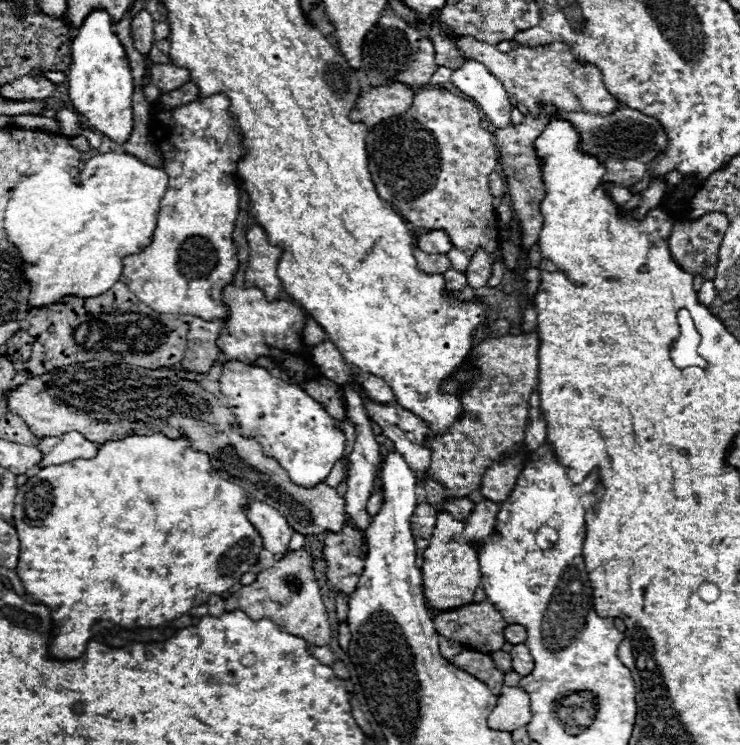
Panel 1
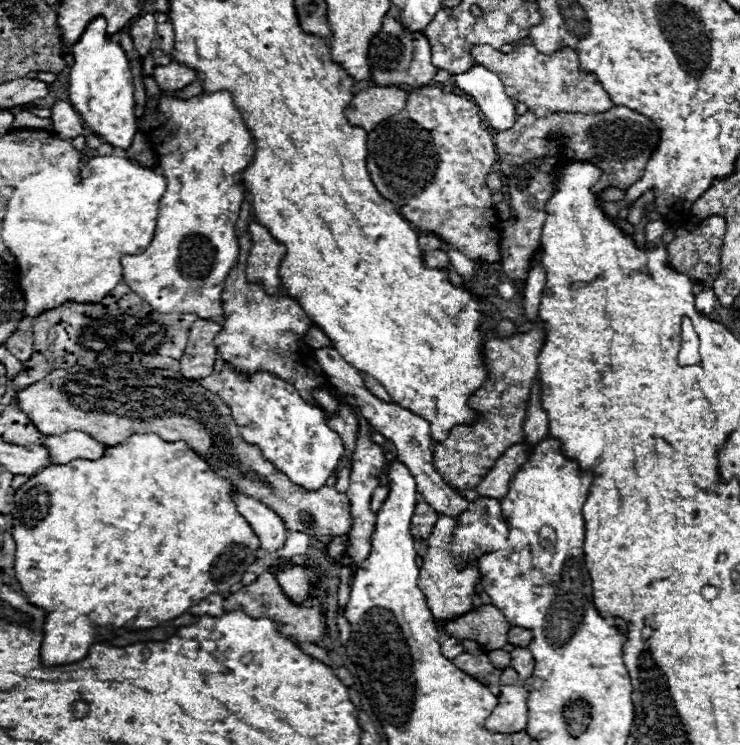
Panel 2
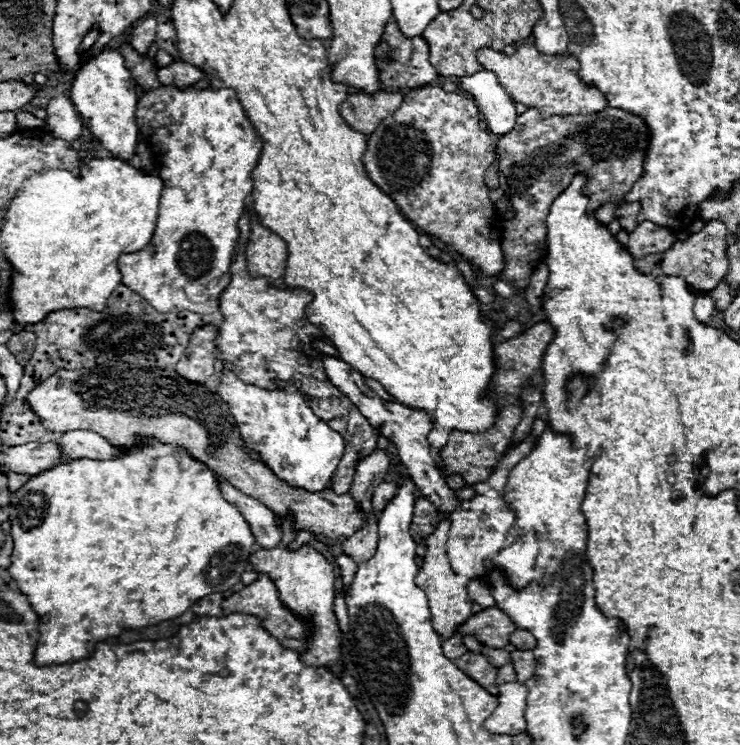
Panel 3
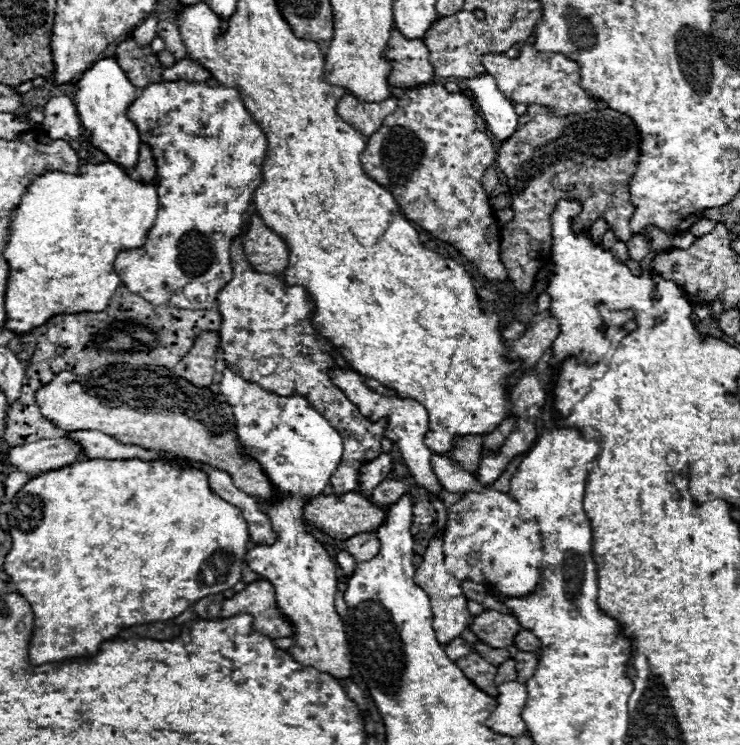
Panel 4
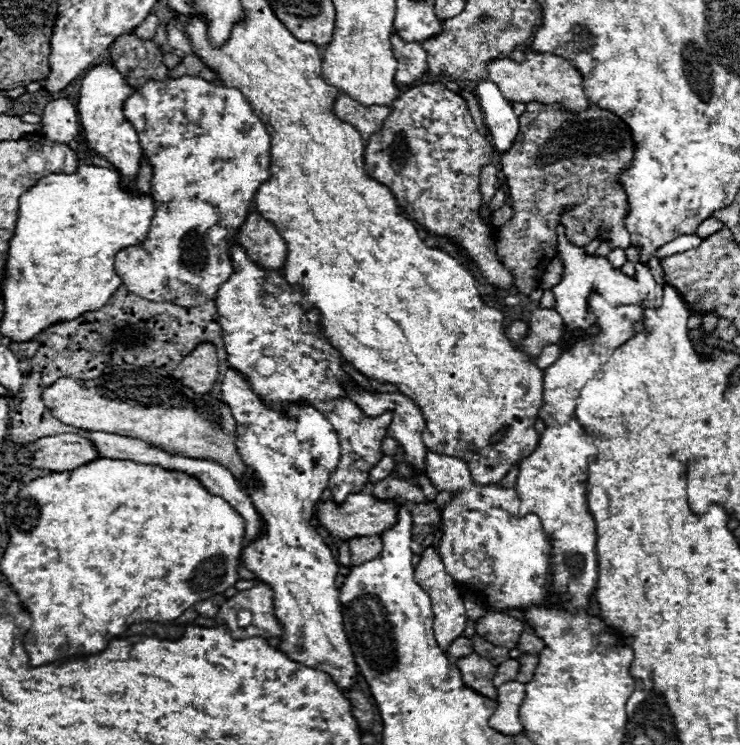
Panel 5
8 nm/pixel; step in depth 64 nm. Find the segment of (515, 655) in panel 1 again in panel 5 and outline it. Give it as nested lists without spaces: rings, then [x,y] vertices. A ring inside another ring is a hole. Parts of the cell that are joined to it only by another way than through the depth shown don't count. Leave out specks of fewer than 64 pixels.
[[[522,654],[522,656],[518,658],[518,662],[520,662],[520,672],[518,672],[516,680],[518,680],[518,682],[522,682],[522,684],[528,684],[528,682],[532,680],[532,676],[534,676],[536,666],[538,666],[538,656]]]

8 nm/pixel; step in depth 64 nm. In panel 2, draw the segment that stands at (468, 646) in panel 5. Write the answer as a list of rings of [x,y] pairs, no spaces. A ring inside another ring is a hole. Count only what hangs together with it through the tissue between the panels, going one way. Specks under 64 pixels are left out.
[[[446,638],[442,642],[442,654],[446,654],[446,658],[456,658],[462,652],[464,652],[464,646],[458,638]]]

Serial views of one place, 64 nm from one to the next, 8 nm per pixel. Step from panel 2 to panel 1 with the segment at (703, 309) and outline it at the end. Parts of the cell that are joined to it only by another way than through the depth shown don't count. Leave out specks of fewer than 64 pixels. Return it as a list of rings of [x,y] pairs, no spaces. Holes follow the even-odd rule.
[[[706,280],[706,282],[702,284],[702,288],[700,288],[700,292],[698,292],[698,298],[700,298],[702,304],[706,304],[706,308],[710,308],[712,300],[716,298],[716,290],[714,290],[712,280]]]

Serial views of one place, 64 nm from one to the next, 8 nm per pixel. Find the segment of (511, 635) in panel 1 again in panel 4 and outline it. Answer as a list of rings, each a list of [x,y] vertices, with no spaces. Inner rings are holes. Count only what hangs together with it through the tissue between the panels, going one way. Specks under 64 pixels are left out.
[[[522,630],[514,638],[514,646],[518,650],[522,650],[522,652],[536,652],[540,648],[540,642],[538,642],[538,638],[530,630]]]

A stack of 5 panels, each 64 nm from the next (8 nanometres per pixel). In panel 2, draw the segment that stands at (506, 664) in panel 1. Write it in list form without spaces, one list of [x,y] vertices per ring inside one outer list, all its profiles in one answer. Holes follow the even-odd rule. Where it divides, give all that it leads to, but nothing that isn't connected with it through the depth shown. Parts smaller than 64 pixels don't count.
[[[490,650],[490,652],[486,652],[486,656],[490,658],[490,662],[492,662],[498,670],[510,666],[510,654],[504,652],[504,650]]]

